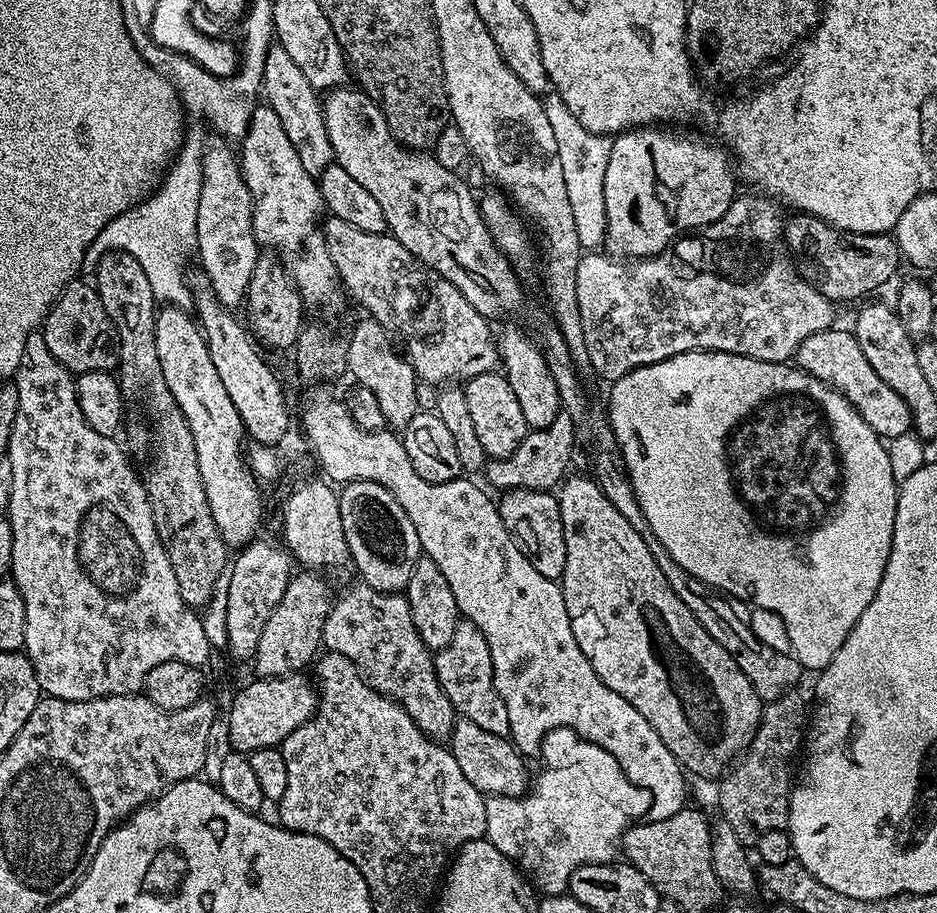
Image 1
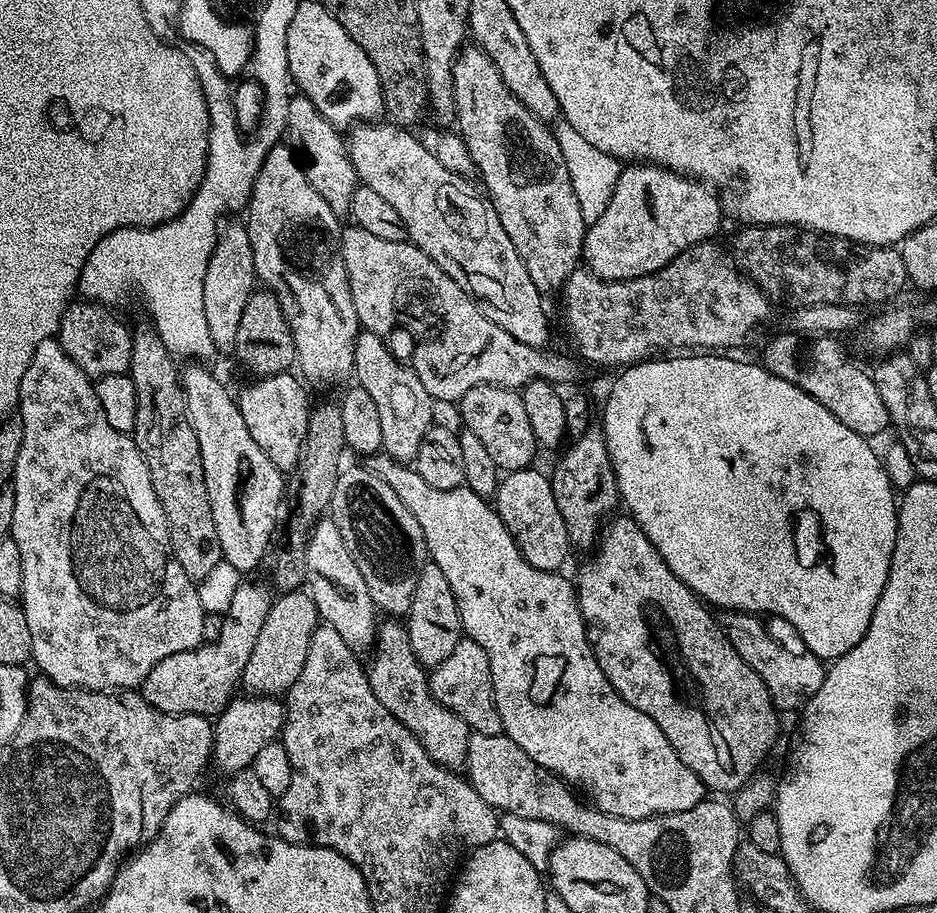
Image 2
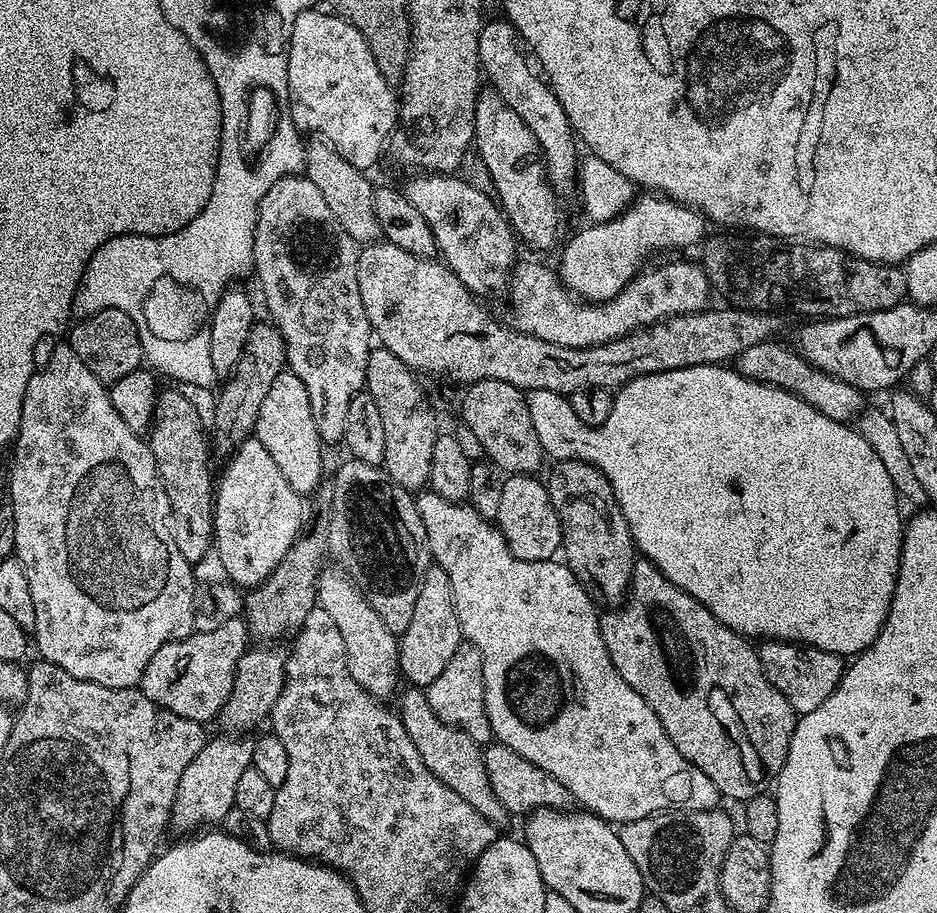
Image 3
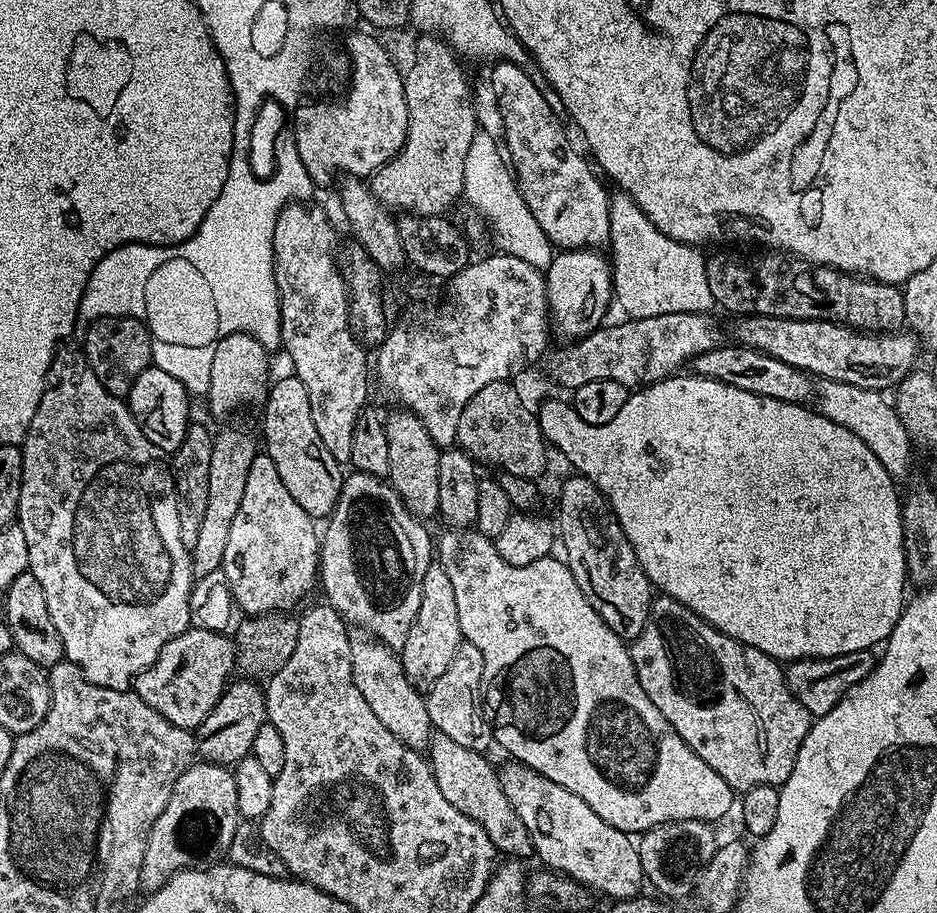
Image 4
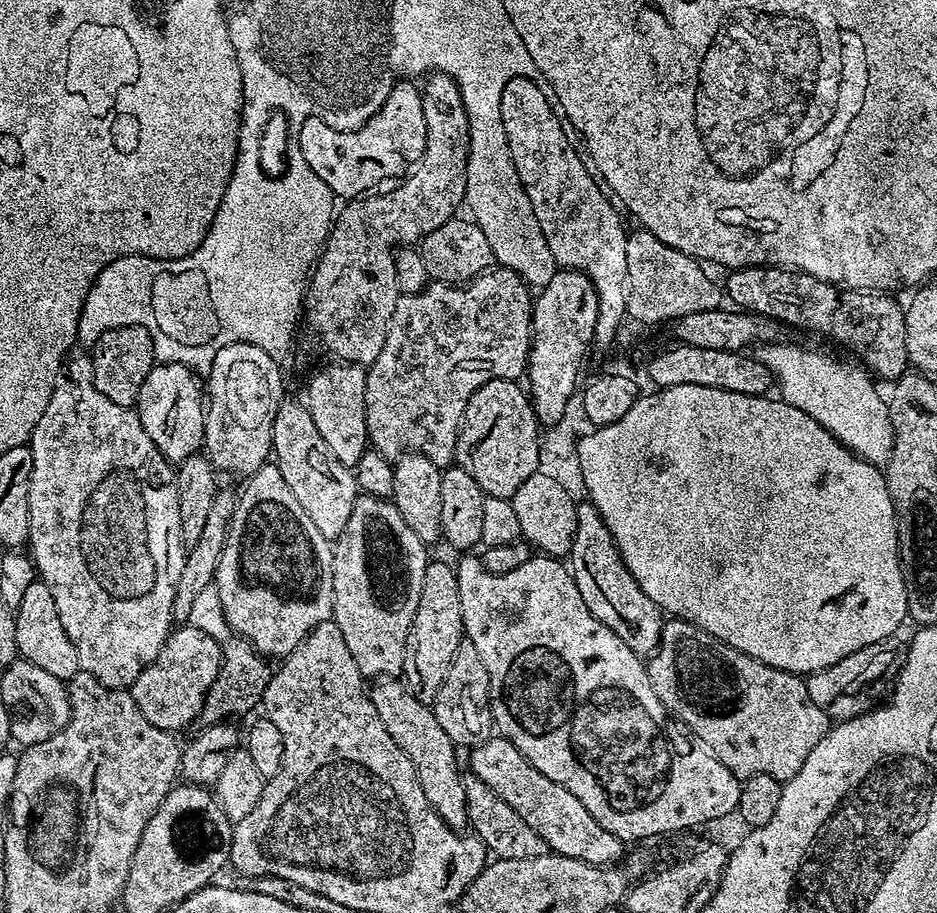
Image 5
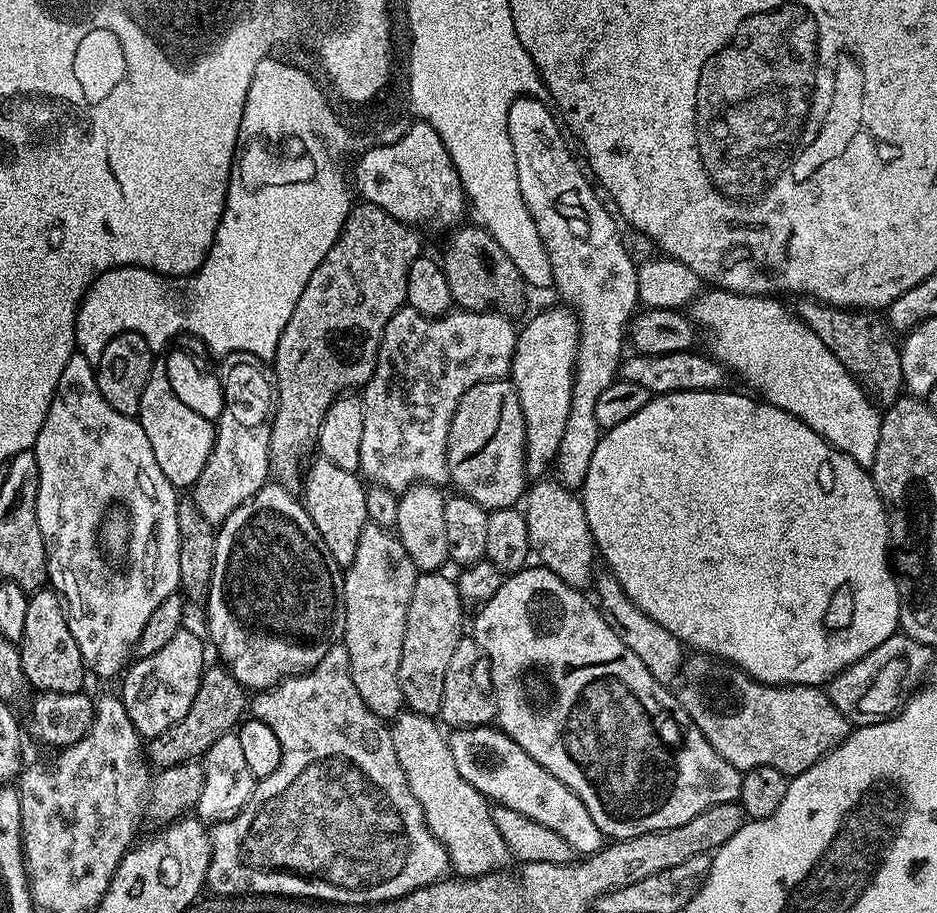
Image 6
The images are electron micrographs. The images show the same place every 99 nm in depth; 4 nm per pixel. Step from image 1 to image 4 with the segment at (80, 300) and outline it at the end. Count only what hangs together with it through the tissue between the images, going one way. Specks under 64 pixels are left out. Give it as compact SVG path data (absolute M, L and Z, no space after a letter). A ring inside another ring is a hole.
M103 316L100 320L91 321L87 328L82 351L88 359L90 370L94 370L98 382L102 382L107 392L121 398L127 397L138 374L152 364L153 338L147 326L133 316Z

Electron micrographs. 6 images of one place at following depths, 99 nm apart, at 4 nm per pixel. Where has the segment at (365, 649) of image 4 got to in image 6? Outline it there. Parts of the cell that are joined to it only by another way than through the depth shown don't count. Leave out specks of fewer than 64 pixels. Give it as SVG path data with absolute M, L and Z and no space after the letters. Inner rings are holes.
M411 710L401 711L390 724L398 766L402 766L402 774L406 774L410 790L414 798L418 798L418 806L422 806L428 828L446 850L451 871L460 878L475 878L501 871L507 865L504 863L510 860L510 853L506 842L502 842L502 834L498 834L498 826L494 826L489 801L474 790L462 774L458 774L454 754L450 754L448 737L443 731L440 733L439 727L441 725L431 716Z

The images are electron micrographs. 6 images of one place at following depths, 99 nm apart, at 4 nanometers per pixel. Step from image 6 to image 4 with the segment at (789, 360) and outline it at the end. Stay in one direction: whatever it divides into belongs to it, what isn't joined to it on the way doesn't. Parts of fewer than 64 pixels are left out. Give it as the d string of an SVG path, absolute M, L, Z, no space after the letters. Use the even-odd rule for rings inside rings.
M820 380L818 384L818 410L830 422L838 422L838 426L846 426L850 434L858 434L870 450L874 450L874 458L886 466L886 474L890 474L893 480L900 482L912 468L912 448L914 441L902 426L895 407L883 400L881 393L874 388L862 386L850 386L846 382L834 382L833 380Z

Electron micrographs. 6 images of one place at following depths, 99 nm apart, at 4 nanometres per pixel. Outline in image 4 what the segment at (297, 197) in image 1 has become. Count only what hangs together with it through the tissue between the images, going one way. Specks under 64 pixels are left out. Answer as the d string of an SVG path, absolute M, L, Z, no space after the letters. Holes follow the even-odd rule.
M307 203L285 204L274 226L272 261L276 289L280 295L280 343L283 351L288 351L288 356L292 359L291 371L300 379L302 386L306 386L306 394L310 394L310 414L314 418L314 427L318 429L318 438L322 438L326 450L330 450L337 462L348 462L354 422L358 422L358 414L369 403L370 356L364 353L365 345L352 331L348 319L350 293L338 263L336 232L322 209L307 208L304 204Z

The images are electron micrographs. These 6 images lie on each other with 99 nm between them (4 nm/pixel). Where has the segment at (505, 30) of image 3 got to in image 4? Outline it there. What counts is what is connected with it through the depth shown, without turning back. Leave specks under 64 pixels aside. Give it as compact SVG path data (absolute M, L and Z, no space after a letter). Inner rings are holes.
M500 60L496 66L492 72L492 92L496 95L496 108L500 111L501 122L504 123L503 143L506 145L507 159L510 161L516 183L520 186L522 198L528 204L530 214L538 218L538 226L542 226L546 238L557 249L607 245L610 234L609 189L606 190L600 185L601 177L594 171L593 165L587 159L584 161L580 157L579 150L568 141L568 132L552 109L553 101L551 99L548 101L544 97L545 89L543 87L540 89L536 85L537 77L531 76L525 68L519 68L509 60Z

